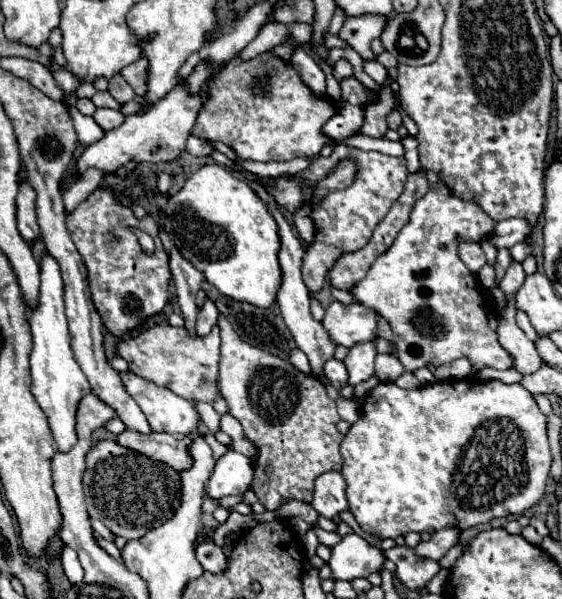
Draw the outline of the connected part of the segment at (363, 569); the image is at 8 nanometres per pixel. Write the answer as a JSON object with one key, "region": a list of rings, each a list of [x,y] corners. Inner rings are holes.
{"region":[[[348,533],[334,547],[328,561],[332,581],[354,581],[380,571],[384,555],[380,549],[370,547],[360,535]]]}

